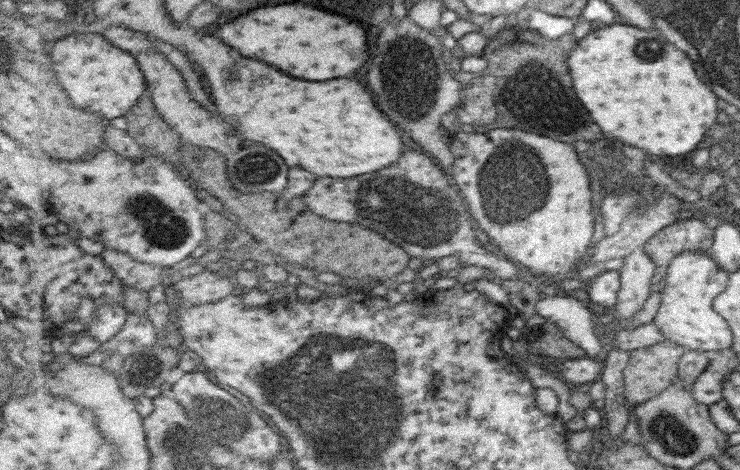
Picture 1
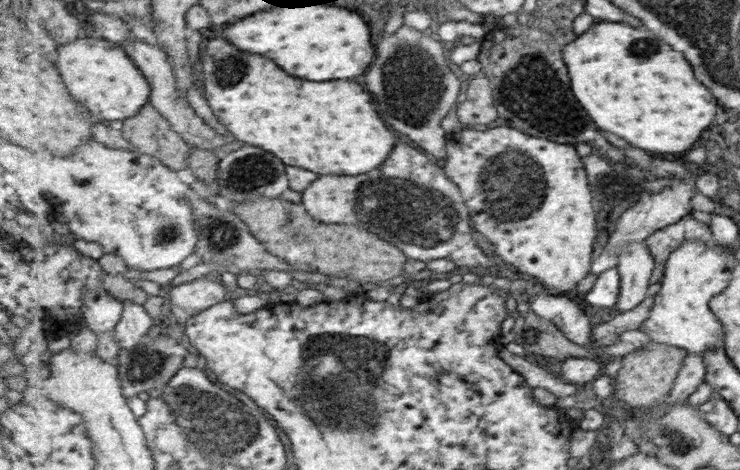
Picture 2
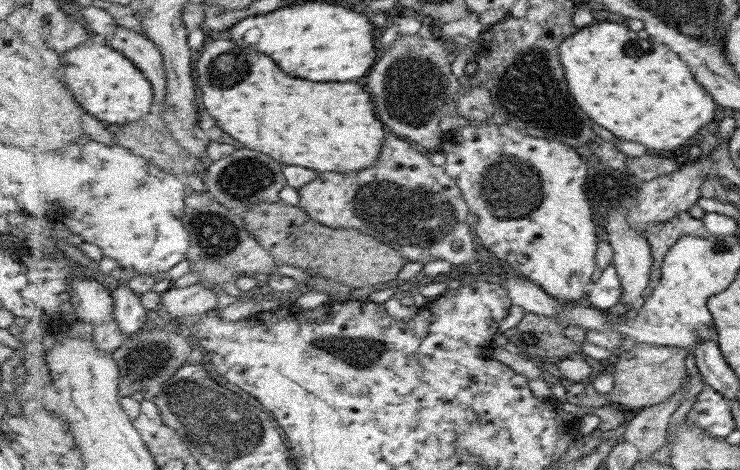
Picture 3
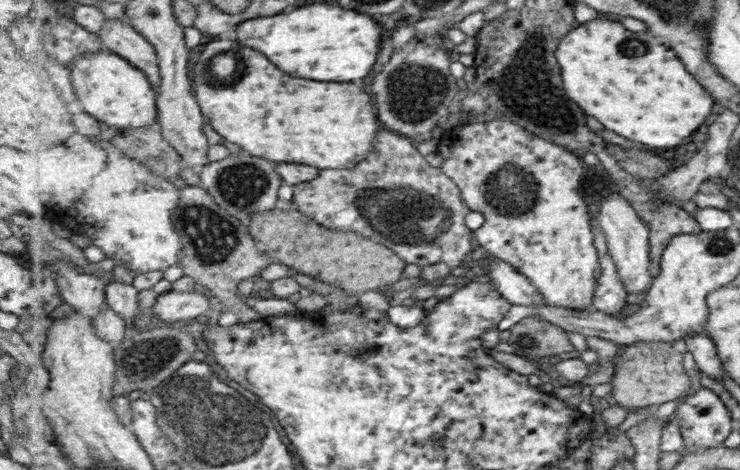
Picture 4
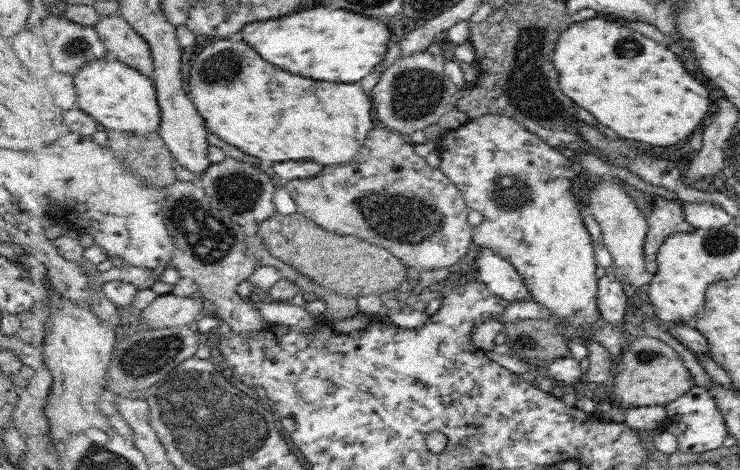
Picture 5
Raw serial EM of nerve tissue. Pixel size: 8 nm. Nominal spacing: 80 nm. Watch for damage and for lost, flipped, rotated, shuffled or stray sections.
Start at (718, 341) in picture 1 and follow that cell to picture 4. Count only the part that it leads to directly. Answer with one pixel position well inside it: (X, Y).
(693, 265)

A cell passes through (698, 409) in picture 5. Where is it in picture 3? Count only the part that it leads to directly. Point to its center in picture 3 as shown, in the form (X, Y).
(711, 413)

